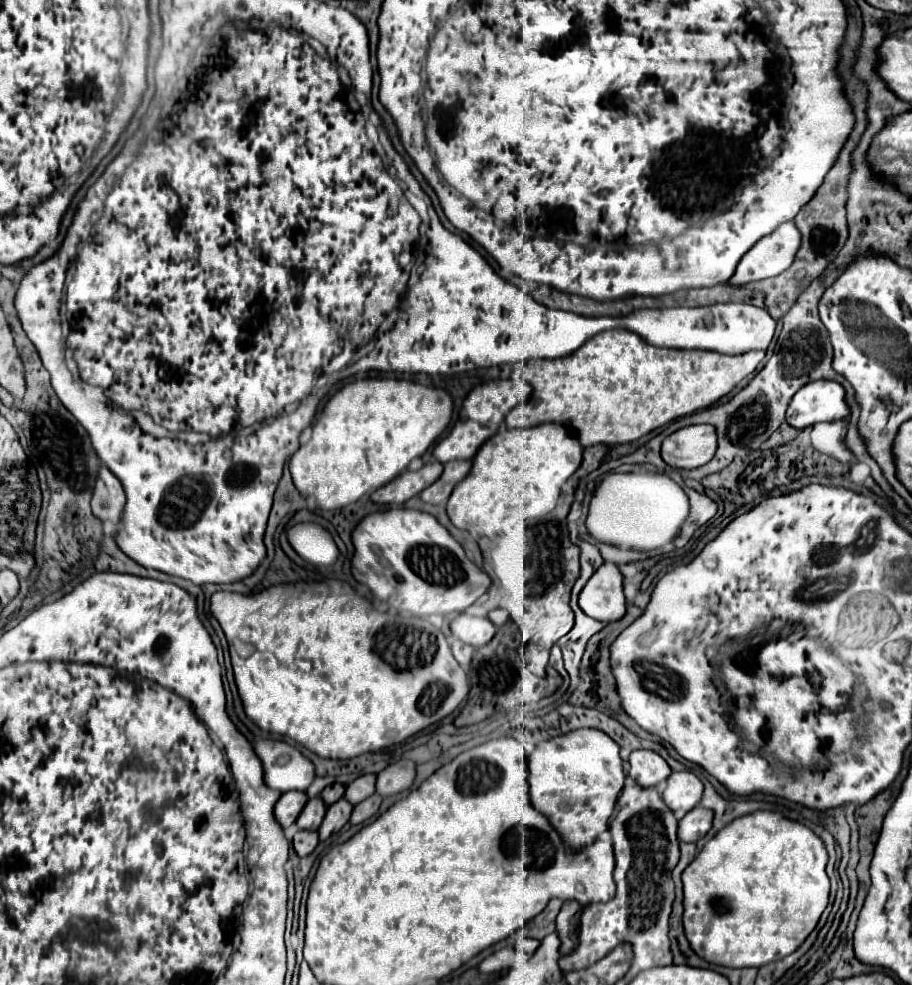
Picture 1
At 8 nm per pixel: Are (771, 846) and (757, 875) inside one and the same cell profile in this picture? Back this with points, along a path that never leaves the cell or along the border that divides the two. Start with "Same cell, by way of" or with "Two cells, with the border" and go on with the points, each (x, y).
Same cell, by way of (768, 872)

